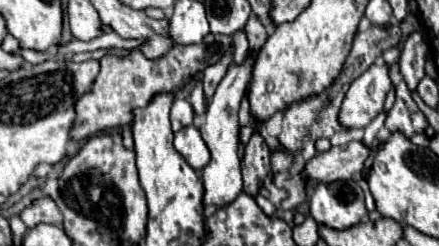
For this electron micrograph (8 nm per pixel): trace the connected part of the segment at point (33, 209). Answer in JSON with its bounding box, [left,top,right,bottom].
[22,197,62,229]

